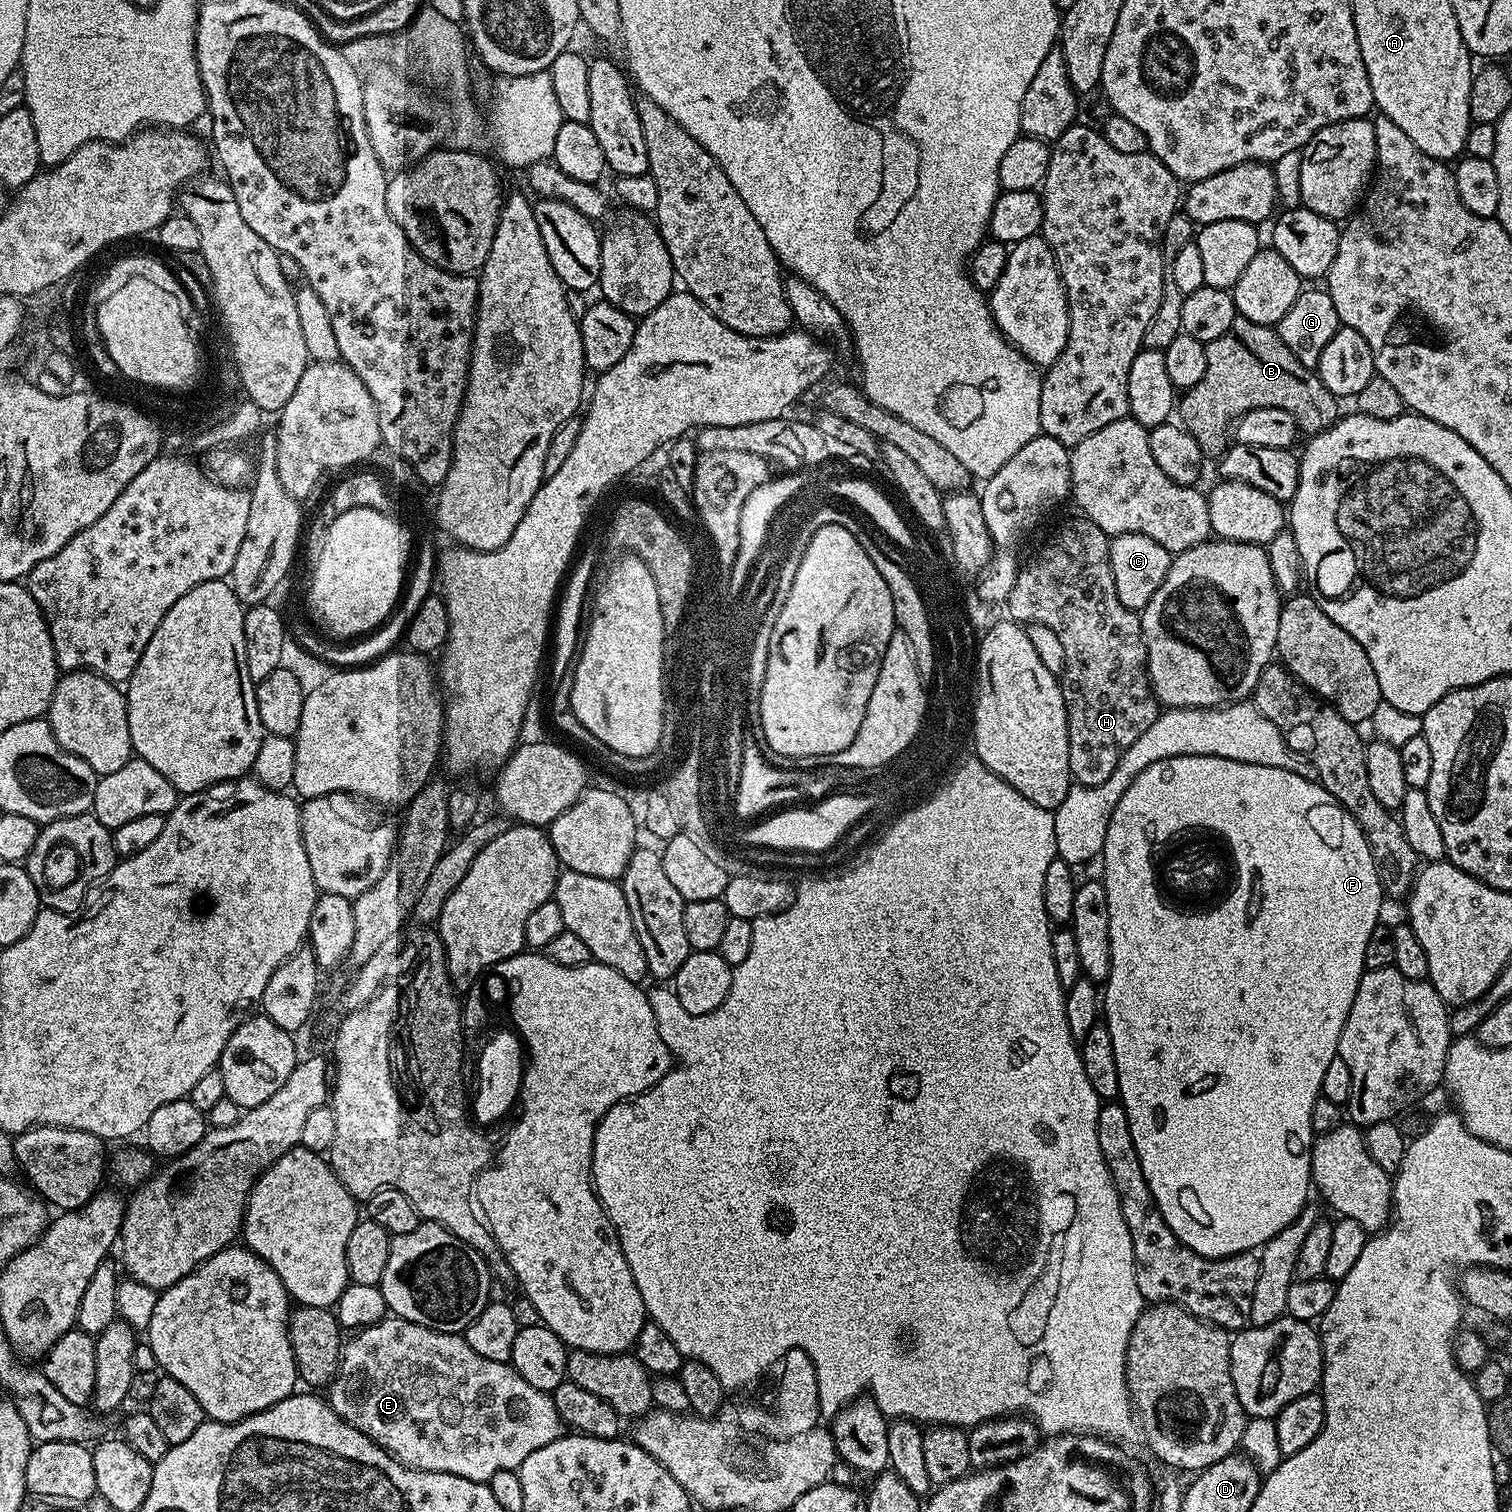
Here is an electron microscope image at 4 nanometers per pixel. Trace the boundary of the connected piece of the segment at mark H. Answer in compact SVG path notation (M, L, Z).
M1087 518L1072 520L1060 528L1049 544L1037 550L1036 556L1019 565L1014 590L1006 601L1007 615L1025 625L1050 626L1066 650L1066 666L1060 689L1068 715L1070 770L1077 784L1098 786L1114 774L1114 766L1134 746L1135 740L1160 715L1158 703L1148 678L1148 647L1144 644L1141 613L1127 608L1118 598L1114 570L1110 566L1110 537Z

